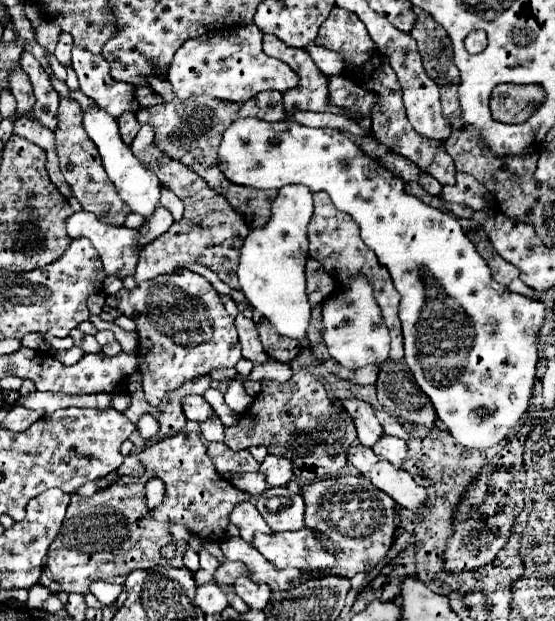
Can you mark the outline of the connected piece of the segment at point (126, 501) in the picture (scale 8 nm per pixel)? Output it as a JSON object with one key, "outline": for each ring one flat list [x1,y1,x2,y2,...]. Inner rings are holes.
{"outline":[[178,432,156,442,138,452,138,460,144,466,142,476,120,476,90,498,72,494,64,530,60,530,60,538,52,542,52,550,48,550,48,562,44,564,40,584,52,592,72,594,88,592,88,586,96,580,122,584,132,570,148,570,164,564,182,568,188,548,184,540,176,542,176,556,170,562,160,556,160,548,172,542,170,526,182,524,194,536,222,542,234,506,250,500,248,492,242,492,216,472,206,454,206,442,194,432],[152,476,164,480,166,486,166,498,156,510,148,510,144,502,144,484]]}

